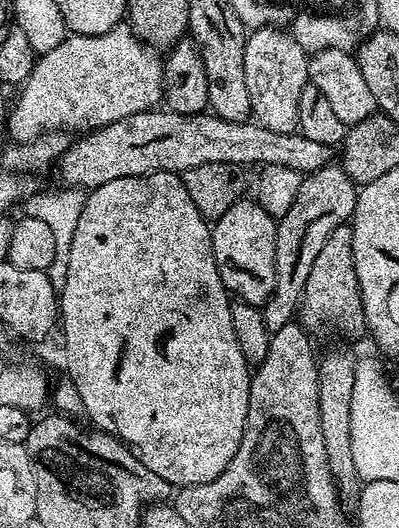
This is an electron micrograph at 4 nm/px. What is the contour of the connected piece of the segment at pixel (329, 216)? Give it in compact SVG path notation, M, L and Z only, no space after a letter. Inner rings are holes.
M339 164L326 166L304 177L301 188L297 188L297 200L293 200L289 212L281 215L275 228L277 281L275 293L265 307L266 317L272 323L292 321L297 310L297 295L307 279L307 267L317 260L317 252L321 252L325 240L329 240L329 232L350 223L351 213L355 210L356 193L355 183L349 180Z

